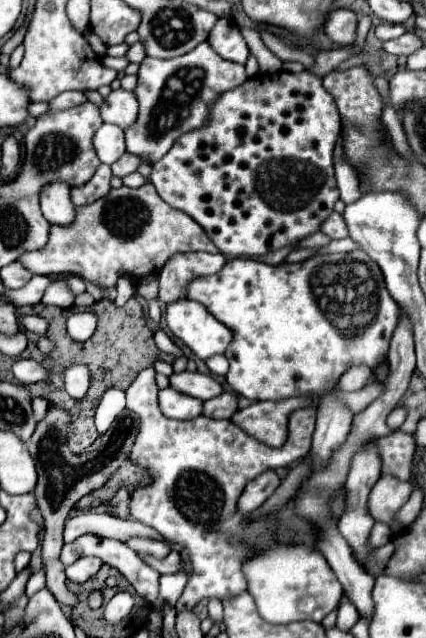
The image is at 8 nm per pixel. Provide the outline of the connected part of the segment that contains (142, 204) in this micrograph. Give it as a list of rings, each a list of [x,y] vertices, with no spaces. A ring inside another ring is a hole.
[[[148,182],[142,188],[112,188],[106,198],[96,200],[94,204],[80,206],[76,208],[76,220],[72,226],[52,226],[50,230],[50,240],[44,248],[24,252],[16,262],[24,264],[26,270],[32,274],[42,274],[42,276],[52,276],[52,274],[76,274],[86,278],[92,284],[98,284],[100,288],[110,288],[116,286],[116,280],[120,276],[132,276],[136,280],[142,280],[150,274],[158,274],[168,262],[172,254],[178,252],[218,252],[216,244],[208,238],[206,230],[188,214],[182,210],[176,210],[168,206],[158,194],[156,188]]]

